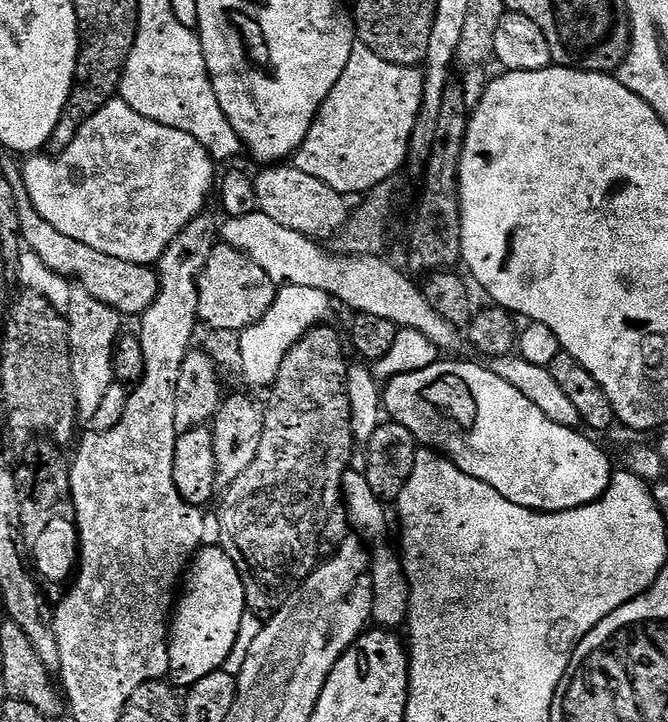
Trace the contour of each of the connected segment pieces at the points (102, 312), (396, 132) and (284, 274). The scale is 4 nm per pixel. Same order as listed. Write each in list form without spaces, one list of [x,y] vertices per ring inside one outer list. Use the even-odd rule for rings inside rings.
[[[73,287],[70,306],[66,313],[70,334],[70,354],[72,355],[72,381],[76,391],[76,415],[81,421],[95,421],[98,406],[106,390],[117,383],[116,371],[112,363],[116,357],[116,341],[122,335],[122,317],[110,306],[98,302],[85,288]]]
[[[358,42],[352,47],[350,62],[346,62],[346,70],[342,70],[342,78],[338,78],[338,82],[334,82],[334,90],[330,90],[330,94],[324,99],[324,104],[320,107],[320,113],[316,116],[316,121],[310,126],[302,146],[294,153],[295,168],[302,170],[302,174],[310,174],[311,177],[318,178],[318,182],[326,182],[326,186],[330,186],[341,194],[349,194],[348,192],[367,194],[371,192],[374,186],[378,186],[387,180],[392,180],[395,177],[395,172],[400,167],[402,169],[405,167],[408,158],[408,140],[412,137],[414,122],[420,113],[423,93],[424,74],[419,67],[407,68],[406,66],[398,66],[392,62],[386,62],[386,58],[378,58],[378,54],[374,54],[374,50],[370,50],[370,46]]]
[[[258,210],[254,214],[246,214],[246,218],[225,219],[219,225],[218,236],[223,243],[238,249],[258,266],[262,266],[262,270],[266,270],[268,277],[277,286],[289,284],[322,290],[339,303],[341,300],[346,307],[353,308],[353,313],[374,314],[377,318],[386,318],[386,322],[394,322],[397,329],[409,328],[418,330],[418,334],[426,334],[426,338],[430,338],[438,350],[452,348],[456,344],[458,329],[446,322],[434,310],[434,306],[430,306],[421,285],[415,284],[411,275],[403,271],[400,273],[385,258],[349,256],[335,250],[327,252],[323,243],[294,230],[286,230],[286,226],[278,226],[274,218],[266,218],[266,214]]]

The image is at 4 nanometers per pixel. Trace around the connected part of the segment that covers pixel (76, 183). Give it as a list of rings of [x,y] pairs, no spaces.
[[[119,98],[106,102],[106,106],[102,106],[102,110],[98,110],[98,114],[91,116],[82,126],[82,130],[78,130],[74,142],[70,142],[70,146],[66,146],[66,150],[62,154],[57,156],[32,154],[25,160],[28,161],[22,164],[22,186],[28,195],[28,203],[34,210],[38,210],[38,214],[42,218],[46,218],[46,222],[50,222],[50,226],[54,226],[54,230],[58,230],[58,234],[66,234],[66,238],[74,238],[77,242],[83,242],[86,246],[90,246],[90,250],[98,250],[98,254],[108,254],[110,258],[120,258],[122,262],[134,262],[149,266],[159,262],[166,246],[170,246],[170,242],[174,242],[174,238],[178,238],[180,231],[195,216],[201,215],[207,209],[204,207],[208,204],[208,195],[211,192],[213,195],[214,185],[218,180],[217,165],[209,152],[202,146],[202,142],[198,142],[198,138],[190,138],[190,134],[186,134],[184,130],[174,130],[172,126],[162,126],[158,122],[150,122],[150,118],[142,118],[142,114],[138,114],[138,110],[130,110],[128,103]]]

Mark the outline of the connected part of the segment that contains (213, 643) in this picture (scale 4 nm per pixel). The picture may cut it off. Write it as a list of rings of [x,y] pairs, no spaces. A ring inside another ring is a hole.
[[[219,546],[201,547],[192,557],[182,580],[184,597],[177,599],[170,617],[168,676],[177,689],[187,690],[206,674],[223,669],[234,649],[239,627],[246,611],[242,578],[234,562]]]

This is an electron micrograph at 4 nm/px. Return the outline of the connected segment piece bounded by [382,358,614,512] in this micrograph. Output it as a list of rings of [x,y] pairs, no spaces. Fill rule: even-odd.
[[[440,358],[437,359],[435,364],[431,364],[425,368],[419,368],[413,372],[403,372],[400,376],[391,377],[383,385],[382,399],[384,402],[384,411],[391,423],[406,426],[406,430],[410,430],[410,434],[414,434],[421,445],[447,456],[462,471],[470,474],[470,478],[478,478],[478,482],[486,482],[486,486],[494,486],[494,490],[498,490],[498,494],[502,494],[502,498],[506,498],[523,508],[529,508],[535,512],[574,510],[575,508],[584,507],[587,504],[602,499],[604,492],[611,485],[614,473],[612,460],[591,440],[591,438],[593,439],[591,435],[574,428],[558,426],[558,422],[550,422],[550,418],[546,418],[546,414],[542,414],[542,410],[538,410],[538,406],[534,406],[534,402],[530,402],[530,398],[526,398],[526,394],[521,394],[519,390],[514,390],[514,386],[510,386],[510,382],[498,378],[498,374],[494,374],[491,367],[484,365],[483,368],[480,364],[467,364],[464,360],[444,360],[444,358]]]

